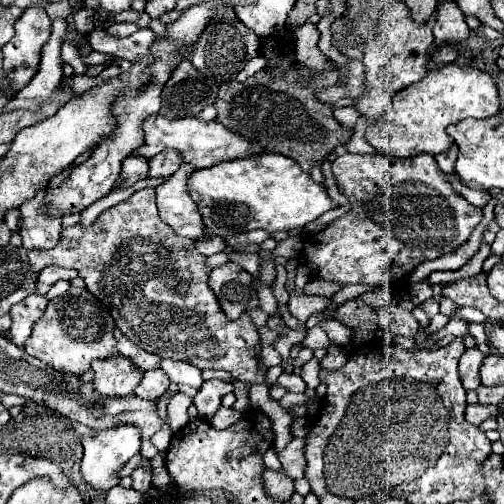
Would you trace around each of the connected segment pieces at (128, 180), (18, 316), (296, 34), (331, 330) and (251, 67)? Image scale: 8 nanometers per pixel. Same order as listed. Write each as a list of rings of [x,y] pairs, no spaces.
[[[127,156],[123,160],[123,168],[121,168],[121,182],[115,184],[115,188],[129,188],[135,182],[147,178],[147,160],[141,160],[139,156]]]
[[[31,294],[31,296],[27,296],[25,300],[21,300],[19,304],[15,304],[11,308],[9,314],[13,318],[13,326],[11,326],[9,334],[11,334],[13,344],[17,344],[17,346],[23,346],[25,344],[25,340],[31,334],[33,324],[43,316],[47,304],[49,304],[47,296]]]
[[[307,22],[307,24],[299,26],[299,28],[289,28],[289,34],[293,36],[295,54],[297,54],[299,62],[307,64],[313,70],[327,70],[327,68],[331,68],[327,56],[321,54],[319,48],[317,48],[319,32],[317,32],[317,28],[313,24]]]
[[[325,320],[325,322],[321,322],[321,328],[327,332],[329,340],[339,344],[339,346],[347,346],[351,342],[351,338],[353,338],[351,328],[341,324],[339,320]]]
[[[256,56],[247,62],[246,66],[243,68],[241,72],[239,72],[236,76],[238,82],[244,82],[249,77],[255,75],[261,69],[264,69],[267,65],[267,60],[265,60],[262,56]]]

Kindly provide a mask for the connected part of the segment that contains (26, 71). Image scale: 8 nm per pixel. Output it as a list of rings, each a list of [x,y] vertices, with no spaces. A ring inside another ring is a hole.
[[[27,8],[15,22],[15,36],[1,48],[3,70],[13,84],[13,92],[21,90],[37,72],[41,44],[49,40],[51,18],[43,8]]]

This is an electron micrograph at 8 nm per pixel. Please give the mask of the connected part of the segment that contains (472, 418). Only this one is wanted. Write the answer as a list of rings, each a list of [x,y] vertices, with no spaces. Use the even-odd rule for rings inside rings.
[[[469,404],[465,416],[467,416],[467,422],[471,422],[473,426],[479,426],[481,422],[485,422],[489,418],[497,418],[499,408],[497,406],[483,406],[483,404]]]

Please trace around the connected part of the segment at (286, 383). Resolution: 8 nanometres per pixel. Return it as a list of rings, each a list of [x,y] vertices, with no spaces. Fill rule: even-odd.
[[[281,374],[277,378],[277,384],[283,386],[287,392],[303,392],[307,388],[305,382],[303,382],[303,378],[297,376],[297,374]]]

